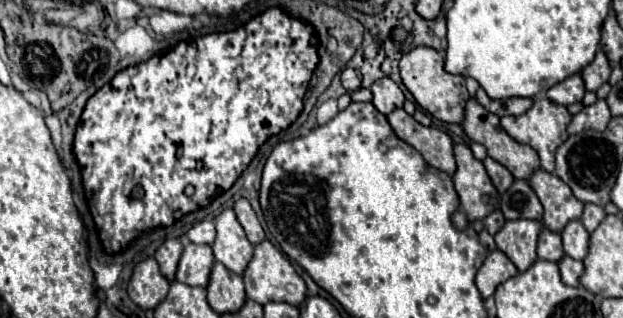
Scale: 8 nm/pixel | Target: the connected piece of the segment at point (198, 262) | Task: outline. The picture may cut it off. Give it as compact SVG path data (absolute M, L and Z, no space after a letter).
M188 244L182 252L176 280L188 286L208 286L210 270L214 266L212 248L206 244Z

